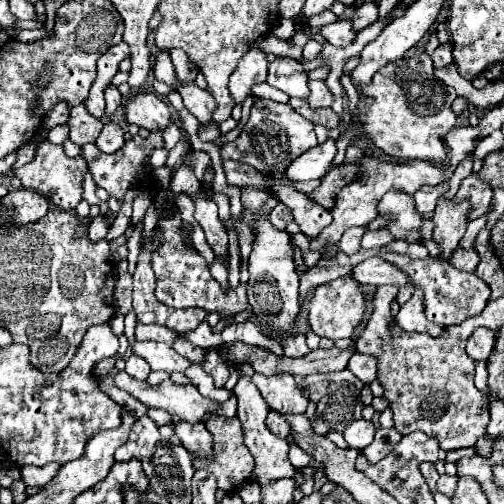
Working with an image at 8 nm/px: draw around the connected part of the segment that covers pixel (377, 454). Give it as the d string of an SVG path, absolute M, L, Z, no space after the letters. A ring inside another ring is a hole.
M379 428L375 432L375 440L363 450L363 456L367 456L367 462L377 464L399 444L399 440L401 440L401 434L395 428L391 428L391 430Z

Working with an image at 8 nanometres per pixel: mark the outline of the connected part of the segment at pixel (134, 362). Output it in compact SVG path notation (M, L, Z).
M131 356L125 364L127 364L127 366L125 366L125 372L127 372L129 376L133 376L133 378L137 378L137 380L147 380L151 368L147 366L147 362L145 362L143 358Z

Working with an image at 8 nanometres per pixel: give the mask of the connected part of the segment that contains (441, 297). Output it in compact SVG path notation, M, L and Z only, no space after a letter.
M360 249L354 256L348 256L342 251L339 251L335 260L319 260L317 266L331 267L334 265L355 266L367 258L383 258L391 264L395 264L399 270L403 270L409 278L411 284L419 286L423 290L423 304L425 304L425 316L427 320L435 322L435 324L441 324L441 326L451 326L451 324L461 324L463 320L467 318L473 318L477 314L483 312L483 308L487 306L489 302L489 296L491 296L491 290L489 286L477 276L477 274L471 274L471 272L459 272L457 268L453 268L449 262L441 262L441 260L435 260L435 258L425 258L425 260L413 260L409 256L403 256L403 254L395 254L395 252L387 252L387 250L366 250Z

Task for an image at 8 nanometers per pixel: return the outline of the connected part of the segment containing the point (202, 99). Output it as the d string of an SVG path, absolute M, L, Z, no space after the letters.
M185 84L179 86L177 92L181 94L185 108L199 120L199 124L207 126L213 122L211 114L215 110L215 100L211 98L211 94L207 94L207 90L201 90L197 84Z

